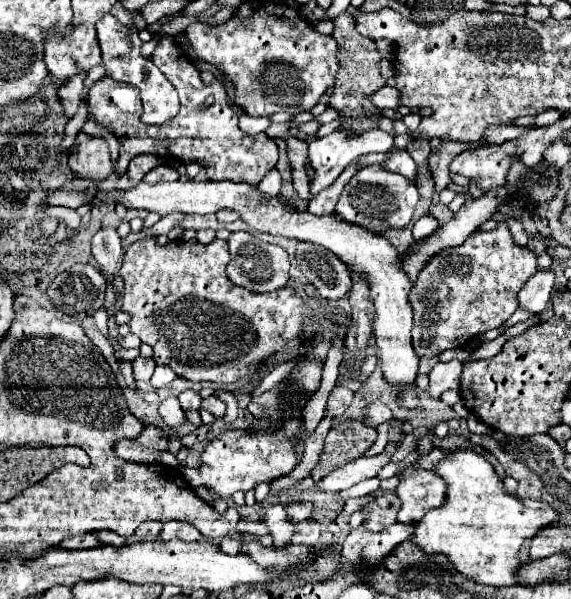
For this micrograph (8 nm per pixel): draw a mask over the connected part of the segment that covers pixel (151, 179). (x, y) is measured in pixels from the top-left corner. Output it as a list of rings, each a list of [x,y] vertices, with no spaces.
[[[158,166],[158,168],[150,170],[150,174],[146,174],[146,178],[142,178],[142,182],[158,184],[158,182],[164,182],[164,180],[178,180],[178,176],[180,174],[172,166]]]

